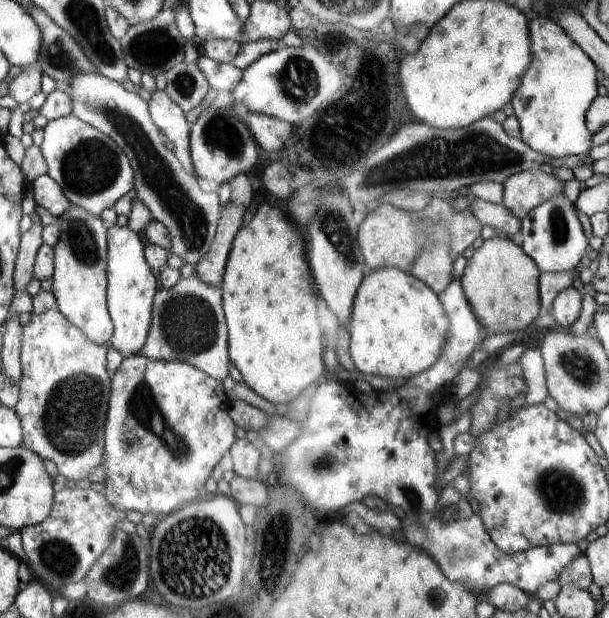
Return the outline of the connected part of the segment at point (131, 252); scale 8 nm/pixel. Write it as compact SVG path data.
M114 224L111 228L107 229L107 308L110 314L110 317L113 321L113 336L112 336L112 345L114 349L118 349L122 355L136 355L139 353L139 351L144 347L144 344L147 340L147 335L150 329L151 324L151 315L154 305L154 298L156 295L156 292L158 291L158 274L148 265L148 262L146 261L146 258L144 257L145 251L144 248L146 247L146 241L144 240L144 237L142 235L135 234L134 231L132 231L128 225L124 227L120 227L117 224Z

